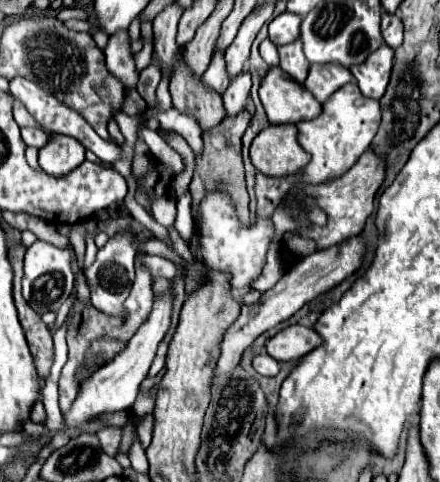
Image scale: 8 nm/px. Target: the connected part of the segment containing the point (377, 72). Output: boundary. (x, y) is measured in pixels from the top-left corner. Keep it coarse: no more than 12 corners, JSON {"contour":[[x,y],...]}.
{"contour":[[382,45],[350,67],[364,97],[380,99],[394,51]]}

